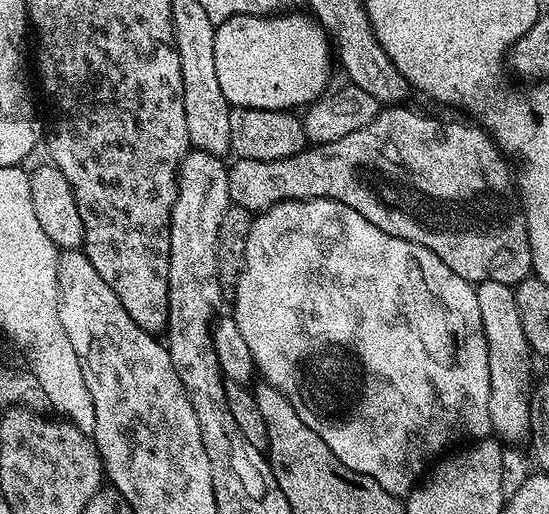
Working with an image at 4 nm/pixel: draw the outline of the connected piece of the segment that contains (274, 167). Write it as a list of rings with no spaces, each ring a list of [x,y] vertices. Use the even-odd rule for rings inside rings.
[[[382,107],[367,126],[338,138],[336,142],[306,147],[305,151],[294,156],[278,160],[234,159],[234,164],[228,165],[230,201],[256,214],[284,200],[331,198],[343,202],[343,206],[351,206],[351,210],[359,210],[371,226],[379,226],[379,230],[387,234],[401,236],[431,250],[451,271],[459,274],[459,278],[474,286],[484,280],[510,286],[526,280],[533,271],[531,242],[527,238],[527,222],[521,211],[515,172],[509,169],[510,161],[484,127],[476,123],[448,124],[445,120],[432,120],[405,107]],[[393,184],[409,191],[397,196],[398,202],[406,208],[402,216],[397,216],[393,209]],[[425,196],[445,204],[446,212],[439,213],[437,220],[424,220]]]

